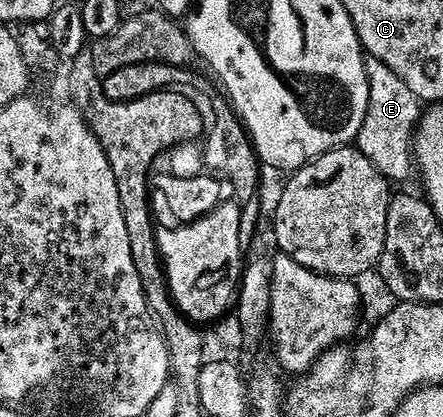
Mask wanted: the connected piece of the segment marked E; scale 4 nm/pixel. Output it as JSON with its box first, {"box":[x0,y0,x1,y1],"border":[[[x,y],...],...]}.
{"box":[353,58,421,181],"border":[[[373,58],[367,59],[367,80],[369,81],[369,105],[365,113],[365,121],[353,140],[354,146],[365,157],[369,157],[371,164],[383,174],[388,181],[407,179],[413,175],[413,140],[415,127],[419,124],[421,114],[421,101],[381,61]]]}

